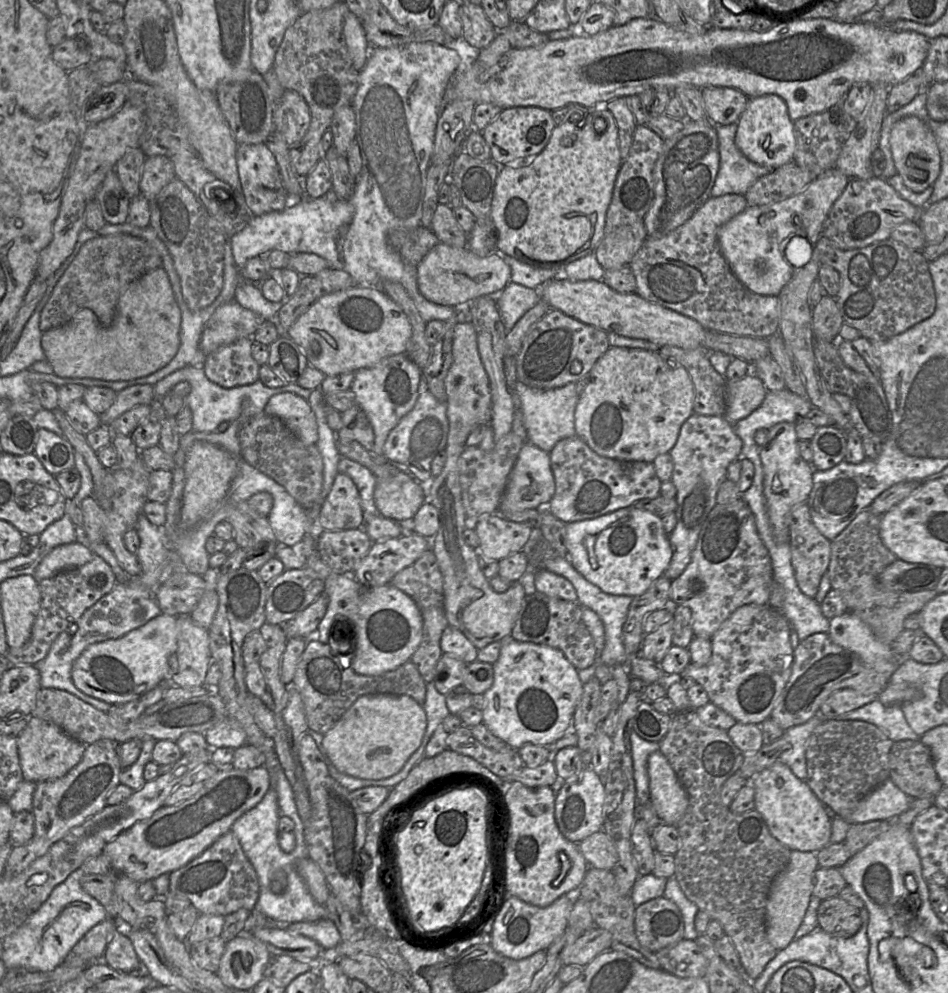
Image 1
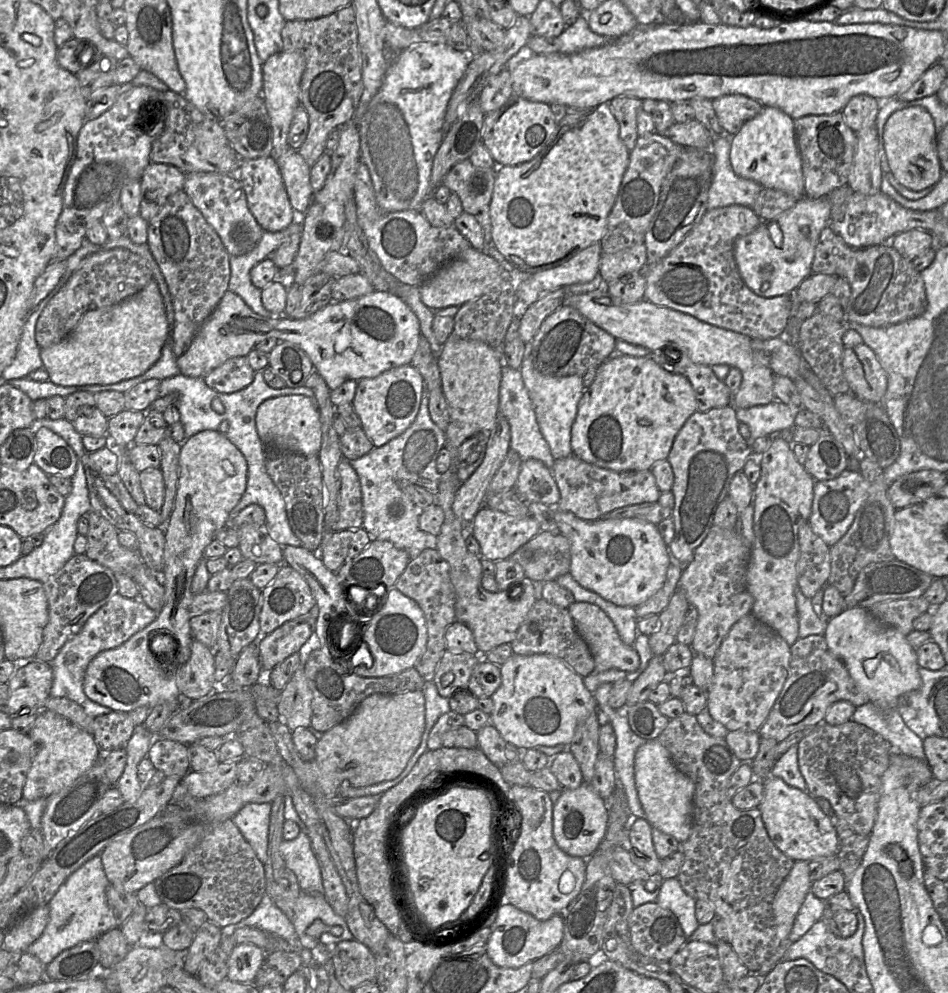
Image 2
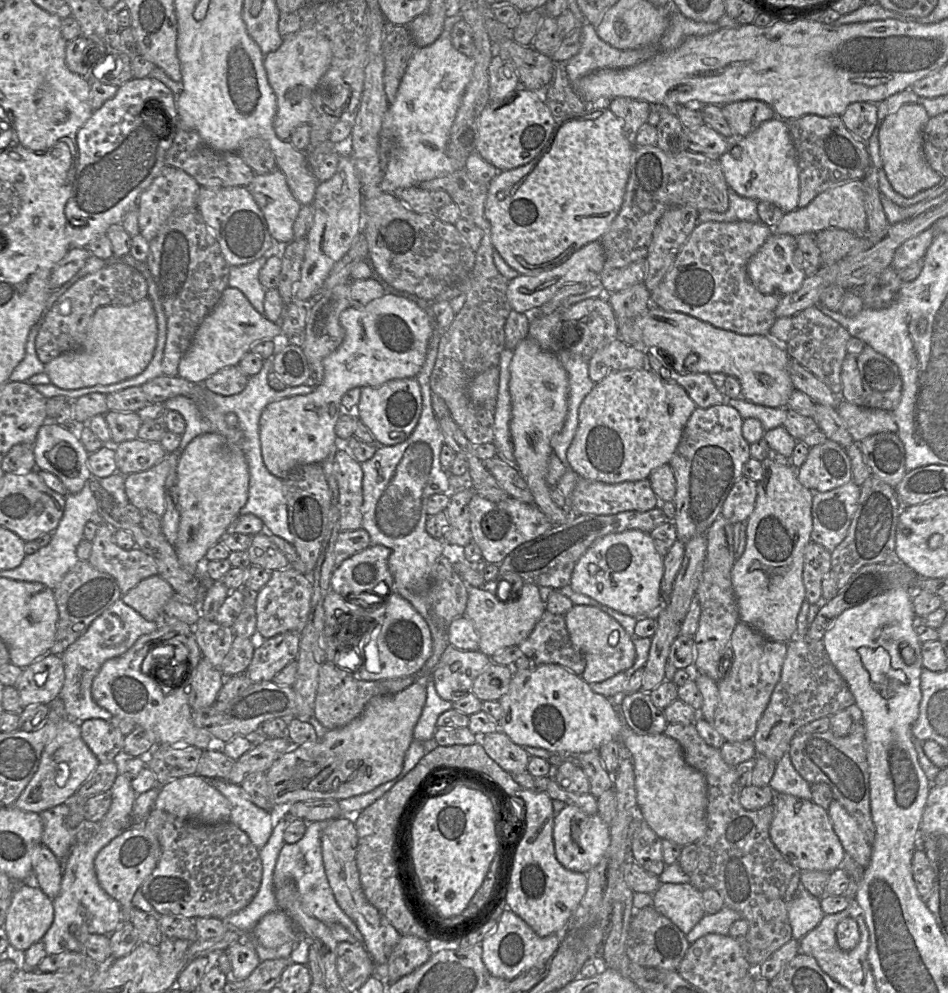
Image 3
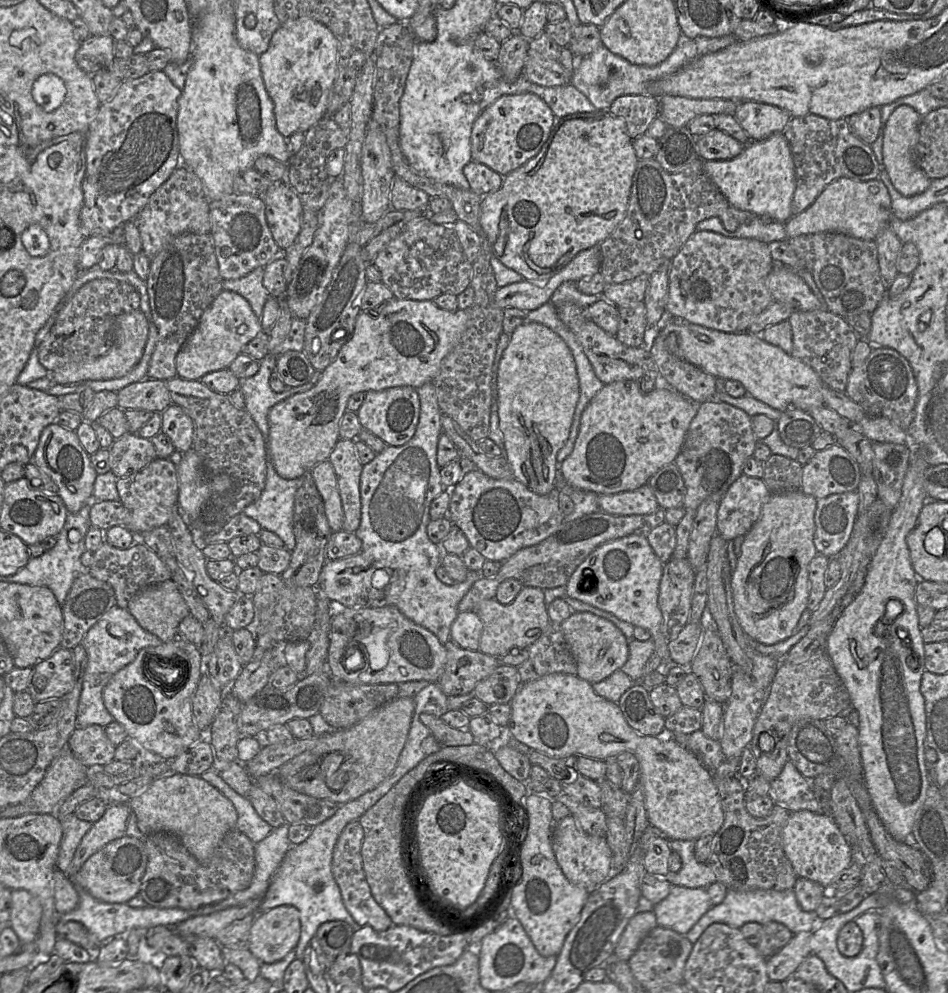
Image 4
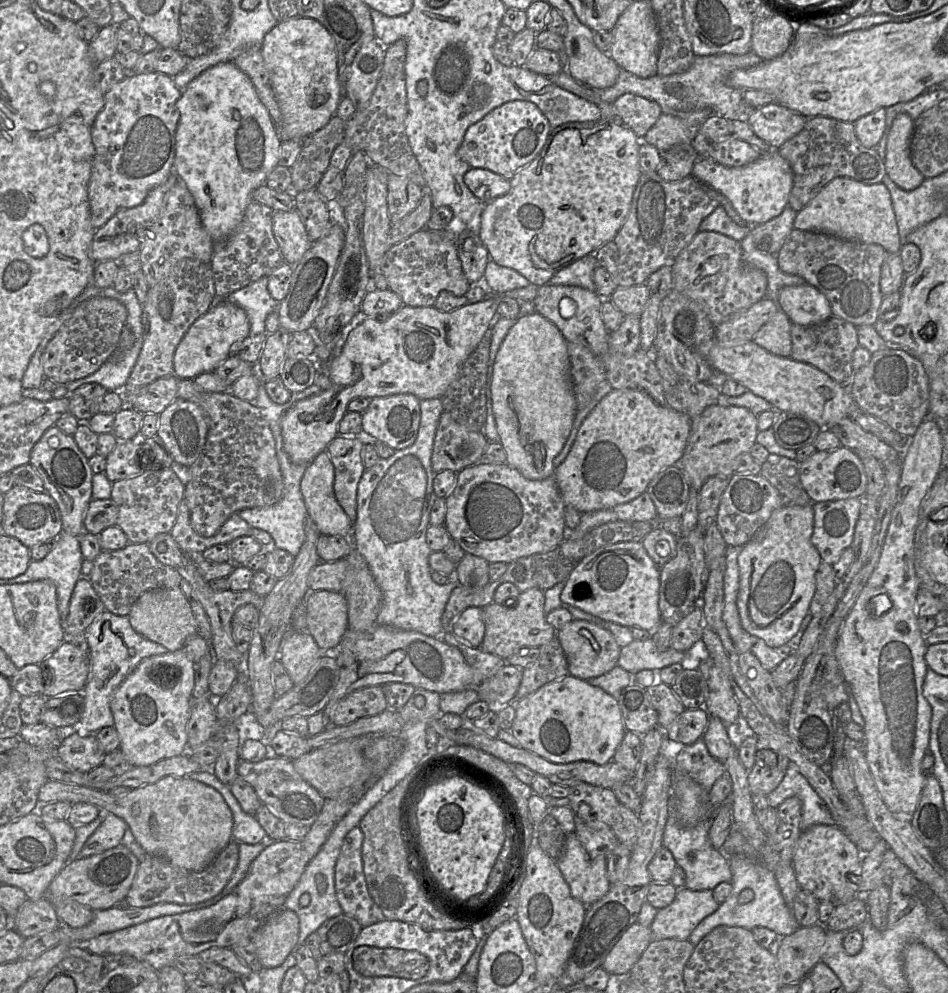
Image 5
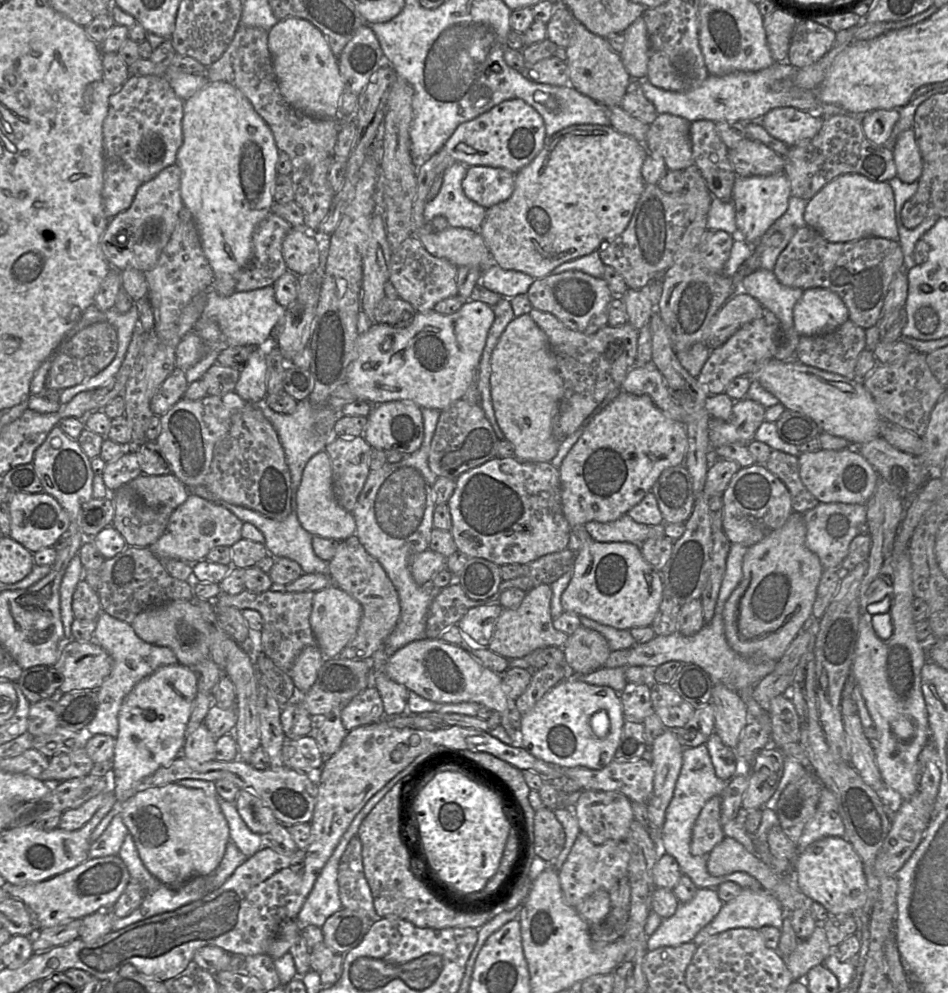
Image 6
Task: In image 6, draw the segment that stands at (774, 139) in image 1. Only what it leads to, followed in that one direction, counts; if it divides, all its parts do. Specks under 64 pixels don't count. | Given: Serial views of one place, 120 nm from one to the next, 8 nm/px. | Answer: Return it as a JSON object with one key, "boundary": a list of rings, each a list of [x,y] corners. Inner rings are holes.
{"boundary":[[[784,173],[770,176],[737,176],[732,188],[736,225],[739,235],[749,244],[755,244],[774,222],[788,209],[791,187]]]}

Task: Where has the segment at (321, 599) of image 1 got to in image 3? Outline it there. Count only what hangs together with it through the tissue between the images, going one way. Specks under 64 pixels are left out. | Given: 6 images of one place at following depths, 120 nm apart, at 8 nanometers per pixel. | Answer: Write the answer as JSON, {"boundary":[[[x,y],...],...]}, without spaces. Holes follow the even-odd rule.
{"boundary":[[[256,631],[250,639],[255,650],[245,674],[252,683],[272,681],[278,672],[297,658],[300,635],[295,632],[264,639]]]}

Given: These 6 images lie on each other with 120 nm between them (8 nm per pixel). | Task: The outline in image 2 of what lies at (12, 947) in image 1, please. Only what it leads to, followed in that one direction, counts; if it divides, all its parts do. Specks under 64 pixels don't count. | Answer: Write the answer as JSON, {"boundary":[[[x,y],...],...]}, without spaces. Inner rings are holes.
{"boundary":[[[96,855],[85,862],[66,879],[50,900],[47,926],[42,935],[26,951],[37,957],[45,966],[63,950],[85,941],[95,940],[103,933],[117,927],[106,898],[108,885],[101,856]]]}

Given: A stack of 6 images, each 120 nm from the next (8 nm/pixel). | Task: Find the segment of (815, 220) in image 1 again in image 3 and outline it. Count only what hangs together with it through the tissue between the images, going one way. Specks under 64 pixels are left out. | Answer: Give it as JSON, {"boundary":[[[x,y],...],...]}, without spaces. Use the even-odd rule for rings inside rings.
{"boundary":[[[775,232],[747,264],[752,284],[763,294],[784,296],[799,290],[806,278],[794,262],[796,237]]]}

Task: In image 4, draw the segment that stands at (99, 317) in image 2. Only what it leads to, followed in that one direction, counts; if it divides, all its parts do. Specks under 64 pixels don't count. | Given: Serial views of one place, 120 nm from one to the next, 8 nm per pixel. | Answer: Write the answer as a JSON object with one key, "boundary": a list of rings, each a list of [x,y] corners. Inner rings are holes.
{"boundary":[[[140,309],[121,314],[115,320],[114,342],[106,354],[93,361],[68,363],[50,372],[49,375],[52,381],[58,384],[121,378],[129,373],[140,361],[148,339],[148,333],[148,321]]]}

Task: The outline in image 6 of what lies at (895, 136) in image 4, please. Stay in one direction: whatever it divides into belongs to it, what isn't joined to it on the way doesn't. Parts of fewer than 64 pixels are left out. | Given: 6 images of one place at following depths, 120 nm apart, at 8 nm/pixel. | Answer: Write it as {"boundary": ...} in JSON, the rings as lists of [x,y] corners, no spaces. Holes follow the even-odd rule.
{"boundary":[[[914,128],[900,133],[893,149],[897,178],[910,184],[917,182],[923,170],[923,159],[916,141]]]}

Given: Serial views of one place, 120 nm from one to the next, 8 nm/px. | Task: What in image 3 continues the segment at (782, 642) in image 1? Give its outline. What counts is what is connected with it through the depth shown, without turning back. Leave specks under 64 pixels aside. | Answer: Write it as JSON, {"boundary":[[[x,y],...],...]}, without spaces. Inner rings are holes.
{"boundary":[[[738,622],[730,639],[733,661],[728,673],[718,682],[719,700],[713,726],[726,742],[741,742],[753,739],[758,722],[767,708],[773,690],[780,680],[787,644],[767,639],[750,625]]]}

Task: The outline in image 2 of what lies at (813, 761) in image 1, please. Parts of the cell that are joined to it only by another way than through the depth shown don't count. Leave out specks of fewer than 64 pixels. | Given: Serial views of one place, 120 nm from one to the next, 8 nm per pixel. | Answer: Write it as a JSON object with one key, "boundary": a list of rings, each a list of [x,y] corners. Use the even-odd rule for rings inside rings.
{"boundary":[[[851,719],[840,725],[818,723],[813,732],[798,743],[798,765],[813,798],[827,799],[837,817],[844,820],[855,833],[869,836],[876,817],[881,793],[882,776],[890,763],[892,747],[878,733]]]}

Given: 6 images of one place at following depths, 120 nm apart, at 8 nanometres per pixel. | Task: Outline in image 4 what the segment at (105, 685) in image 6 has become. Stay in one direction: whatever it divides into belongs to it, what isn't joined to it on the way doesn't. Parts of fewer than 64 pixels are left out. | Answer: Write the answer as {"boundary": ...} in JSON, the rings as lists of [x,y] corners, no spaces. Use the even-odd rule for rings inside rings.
{"boundary":[[[116,605],[88,630],[81,644],[86,650],[88,662],[77,708],[76,728],[85,728],[90,725],[106,727],[114,718],[104,705],[103,689],[115,673],[135,659],[141,649],[159,646],[162,641],[144,630],[128,608],[124,609]]]}

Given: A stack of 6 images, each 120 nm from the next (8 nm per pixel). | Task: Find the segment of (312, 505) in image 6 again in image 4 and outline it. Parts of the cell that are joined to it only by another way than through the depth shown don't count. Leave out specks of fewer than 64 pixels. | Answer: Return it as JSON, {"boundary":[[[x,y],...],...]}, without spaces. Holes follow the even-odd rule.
{"boundary":[[[329,460],[319,463],[311,469],[310,474],[319,491],[327,521],[332,533],[343,529],[344,512],[337,487],[337,479]]]}

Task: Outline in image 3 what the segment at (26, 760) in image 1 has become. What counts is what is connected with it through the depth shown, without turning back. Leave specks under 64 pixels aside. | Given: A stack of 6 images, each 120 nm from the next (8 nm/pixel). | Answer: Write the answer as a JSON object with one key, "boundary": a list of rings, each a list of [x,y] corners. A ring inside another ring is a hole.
{"boundary":[[[67,718],[58,725],[55,737],[43,749],[36,773],[12,806],[22,811],[41,813],[64,804],[89,778],[98,763],[81,737],[79,722]]]}

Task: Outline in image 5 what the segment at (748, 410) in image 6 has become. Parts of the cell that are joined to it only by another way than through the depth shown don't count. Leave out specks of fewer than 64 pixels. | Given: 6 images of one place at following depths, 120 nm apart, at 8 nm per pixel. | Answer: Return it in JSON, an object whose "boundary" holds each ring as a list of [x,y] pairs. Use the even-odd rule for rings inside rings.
{"boundary":[[[708,406],[701,415],[691,422],[691,430],[684,454],[674,465],[683,471],[690,488],[700,490],[706,480],[712,476],[732,476],[736,473],[736,459],[742,453],[749,453],[756,443],[758,431],[757,415],[749,409],[740,406]]]}

